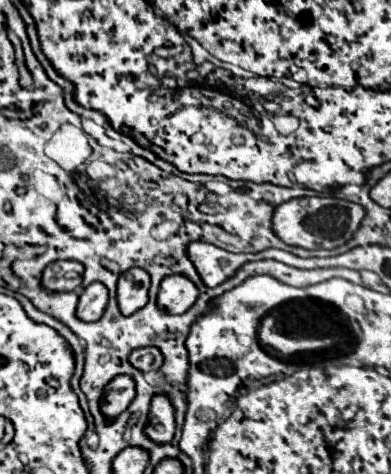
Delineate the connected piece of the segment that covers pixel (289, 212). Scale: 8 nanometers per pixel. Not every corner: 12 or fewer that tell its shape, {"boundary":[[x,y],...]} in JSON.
{"boundary":[[339,198],[277,206],[273,232],[291,246],[337,248],[365,210]]}

